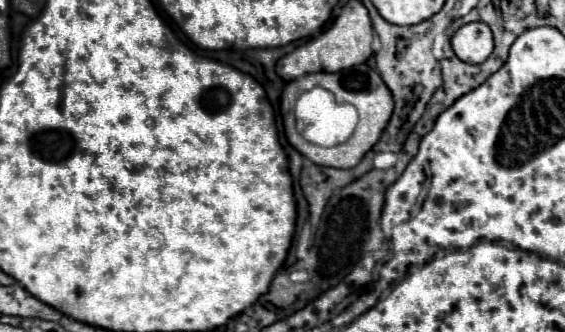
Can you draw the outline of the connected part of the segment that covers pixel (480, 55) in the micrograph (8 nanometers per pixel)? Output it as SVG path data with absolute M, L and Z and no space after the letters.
M471 22L455 32L451 44L459 60L467 64L481 64L493 52L493 34L487 24Z

